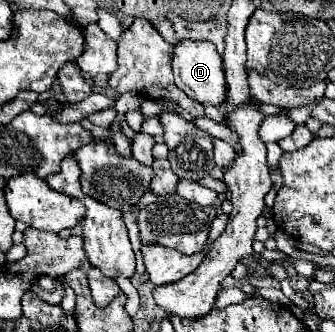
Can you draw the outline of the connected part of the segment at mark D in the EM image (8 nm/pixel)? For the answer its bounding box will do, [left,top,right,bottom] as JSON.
[172,40,226,106]

